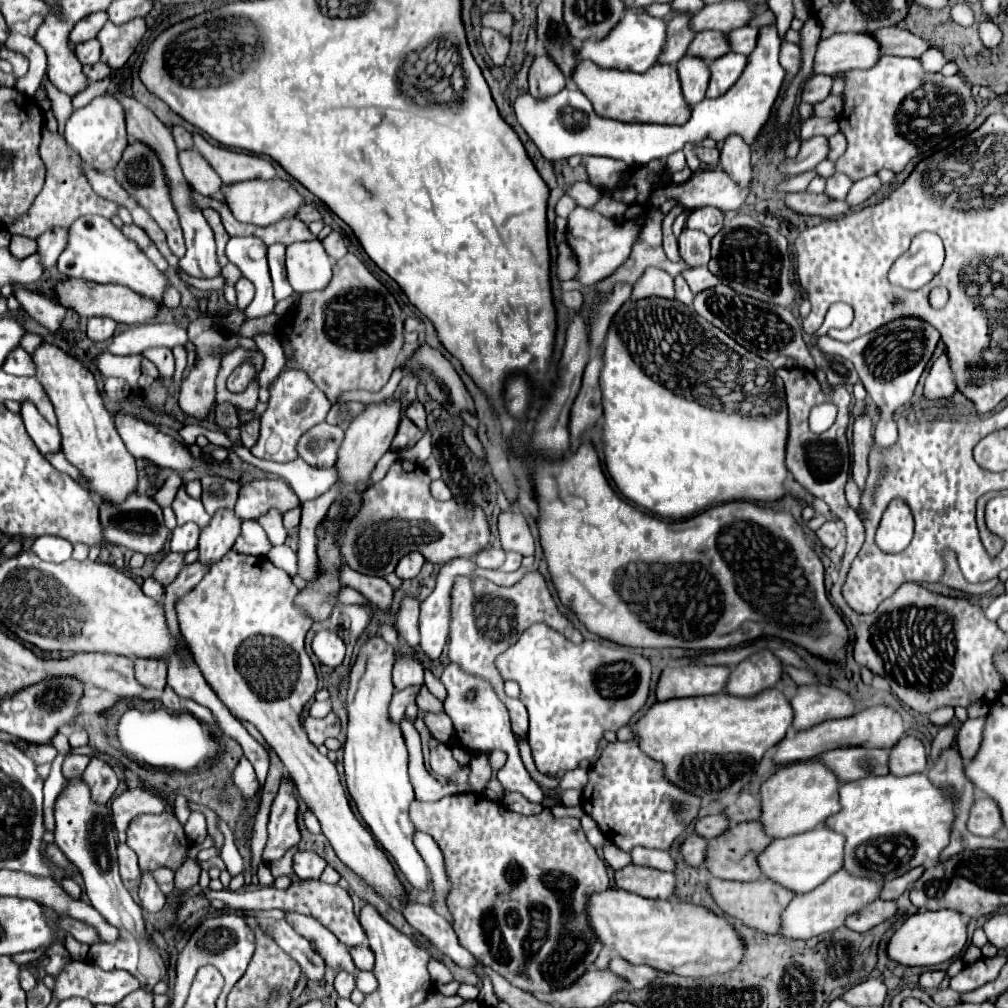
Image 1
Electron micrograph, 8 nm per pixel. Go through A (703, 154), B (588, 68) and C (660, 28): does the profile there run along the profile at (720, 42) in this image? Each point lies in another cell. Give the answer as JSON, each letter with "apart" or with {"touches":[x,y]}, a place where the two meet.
{"A":"apart","B":"apart","C":"apart"}

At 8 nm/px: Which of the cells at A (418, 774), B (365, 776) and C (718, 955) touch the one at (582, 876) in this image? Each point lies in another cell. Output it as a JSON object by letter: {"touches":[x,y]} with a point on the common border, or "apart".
{"A":{"touches":[436,800]},"B":{"touches":[410,816]},"C":{"touches":[590,918]}}

